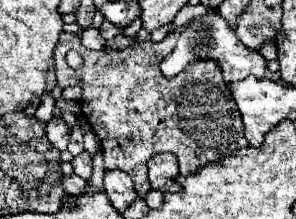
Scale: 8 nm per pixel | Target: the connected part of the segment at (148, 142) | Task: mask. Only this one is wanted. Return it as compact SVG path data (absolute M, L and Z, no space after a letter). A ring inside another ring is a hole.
M186 25L178 27L160 43L134 43L124 51L90 51L80 43L78 35L62 33L54 51L58 85L64 89L82 81L80 109L100 141L104 169L128 173L138 197L146 197L152 189L146 163L156 153L174 153L180 163L180 173L192 175L198 167L214 163L214 159L222 159L222 155L230 155L230 151L250 147L242 131L242 117L238 115L234 97L214 59L194 61L170 79L162 75L160 61L172 51L174 41L184 29ZM70 49L80 51L84 57L80 69L70 69L66 65L66 53Z

